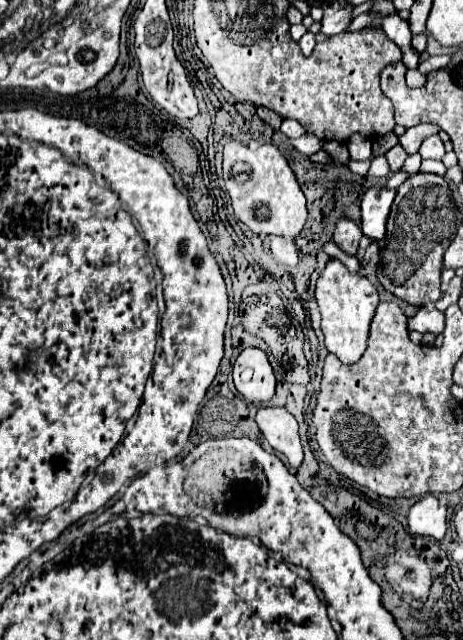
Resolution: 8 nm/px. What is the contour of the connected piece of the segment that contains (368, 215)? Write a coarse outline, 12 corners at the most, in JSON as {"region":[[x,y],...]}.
{"region":[[369,188],[361,202],[361,230],[381,242],[395,192]]}

